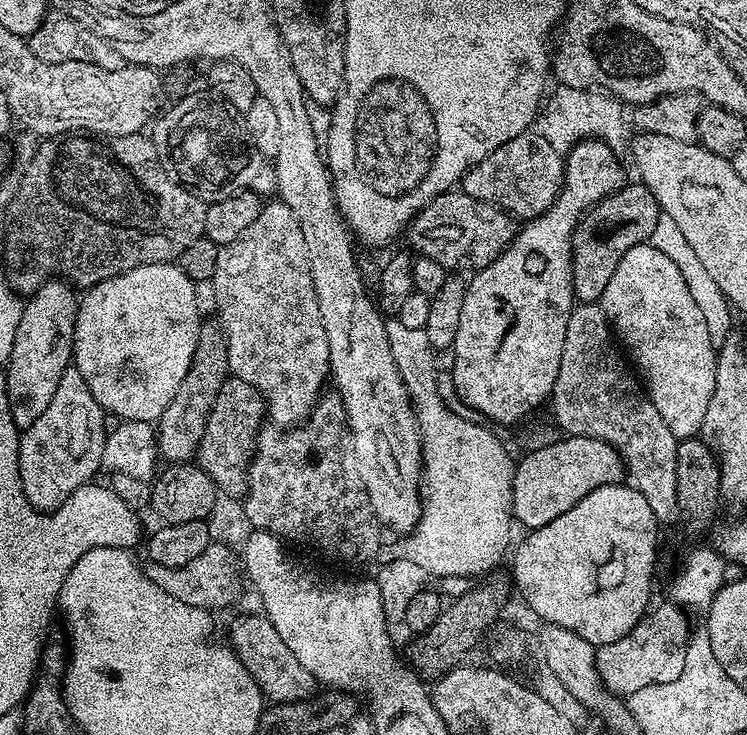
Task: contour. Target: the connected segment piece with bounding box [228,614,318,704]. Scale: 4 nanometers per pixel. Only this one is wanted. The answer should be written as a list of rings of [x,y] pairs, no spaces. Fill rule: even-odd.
[[[257,614],[257,616],[238,617],[233,622],[228,636],[232,639],[230,644],[236,656],[246,666],[248,673],[256,677],[260,691],[269,701],[290,704],[293,700],[311,697],[311,692],[317,691],[318,682],[306,670],[306,666],[302,666],[302,662],[298,662],[298,658],[290,654],[290,646],[282,642],[278,630],[274,630],[267,616]]]

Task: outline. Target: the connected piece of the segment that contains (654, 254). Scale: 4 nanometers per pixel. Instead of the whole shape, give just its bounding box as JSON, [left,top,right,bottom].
[598,242,718,438]

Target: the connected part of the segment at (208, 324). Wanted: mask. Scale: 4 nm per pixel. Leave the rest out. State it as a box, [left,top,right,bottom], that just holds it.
[158,319,229,462]

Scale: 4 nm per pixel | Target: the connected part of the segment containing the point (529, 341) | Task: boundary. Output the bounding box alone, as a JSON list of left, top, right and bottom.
[450,140,626,424]

